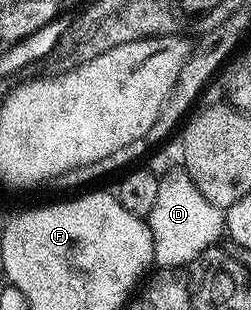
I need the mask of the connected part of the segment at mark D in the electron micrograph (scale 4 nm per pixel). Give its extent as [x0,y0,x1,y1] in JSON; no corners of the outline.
[146,167,225,267]

